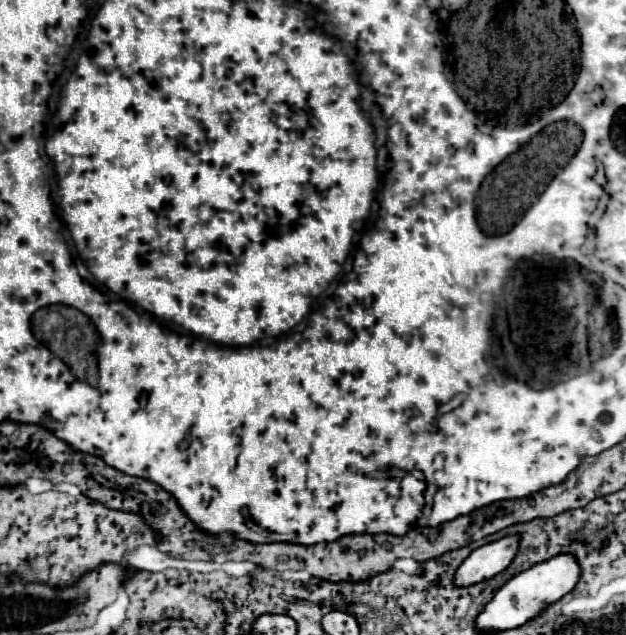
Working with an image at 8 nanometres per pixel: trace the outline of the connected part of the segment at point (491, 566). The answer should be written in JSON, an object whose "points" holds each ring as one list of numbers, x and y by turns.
{"points":[[517,534,505,536,501,540,489,542,477,550,471,552,469,558,463,560,455,574,455,584,457,586,471,586,481,580,493,578,495,574,503,572,511,560,517,554]]}

